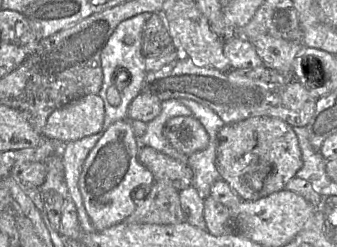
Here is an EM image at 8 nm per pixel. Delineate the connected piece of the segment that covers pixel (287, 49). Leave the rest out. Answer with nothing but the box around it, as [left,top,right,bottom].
[250,35,302,74]

